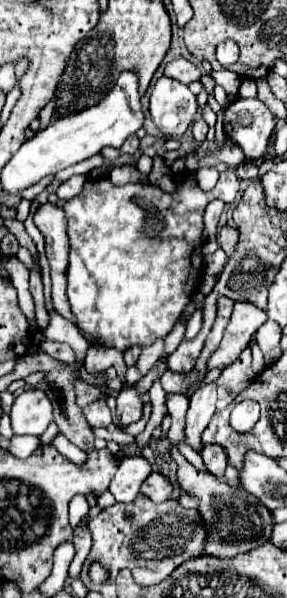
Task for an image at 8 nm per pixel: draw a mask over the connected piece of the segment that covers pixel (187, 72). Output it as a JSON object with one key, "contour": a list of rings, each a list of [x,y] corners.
{"contour":[[[178,57],[178,59],[170,61],[170,63],[166,63],[164,75],[166,75],[166,77],[172,77],[172,79],[178,79],[180,83],[188,85],[188,83],[192,83],[192,81],[198,81],[198,79],[202,77],[202,71],[200,71],[194,63],[190,63],[188,59]]]}

